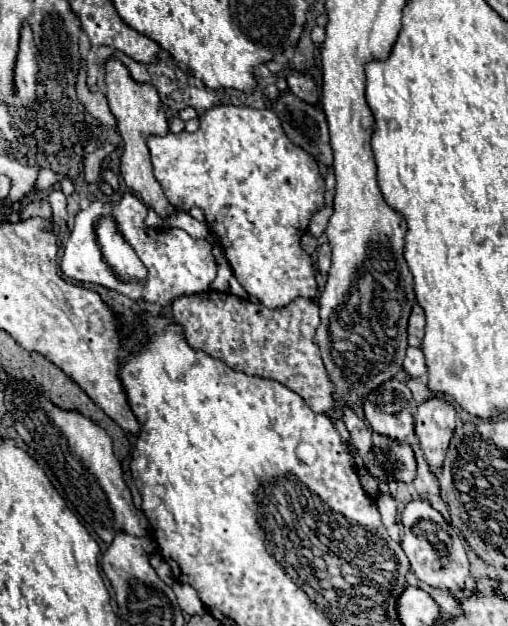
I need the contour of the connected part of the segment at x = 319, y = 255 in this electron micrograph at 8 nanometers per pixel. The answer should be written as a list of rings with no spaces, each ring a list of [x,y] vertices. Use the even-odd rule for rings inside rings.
[[[326,242],[320,244],[320,248],[316,252],[316,266],[322,274],[326,274],[328,268],[330,268],[330,246]]]

